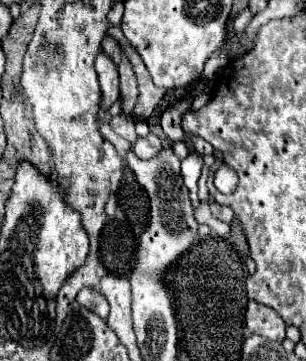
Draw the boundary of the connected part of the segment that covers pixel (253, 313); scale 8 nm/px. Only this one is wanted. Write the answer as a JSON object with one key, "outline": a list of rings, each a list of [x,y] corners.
{"outline":[[[249,301],[247,313],[245,313],[245,325],[251,333],[261,335],[271,341],[283,341],[285,339],[285,321],[271,309],[261,303]]]}

